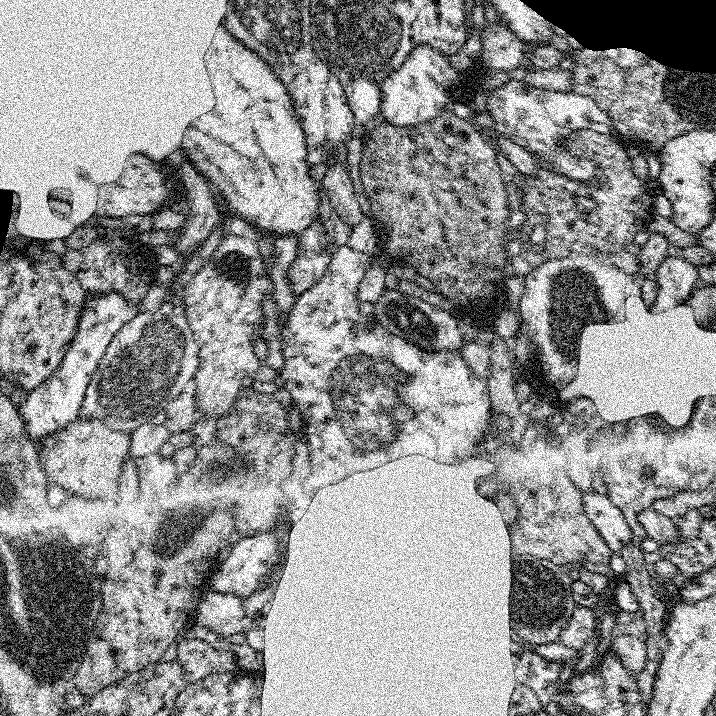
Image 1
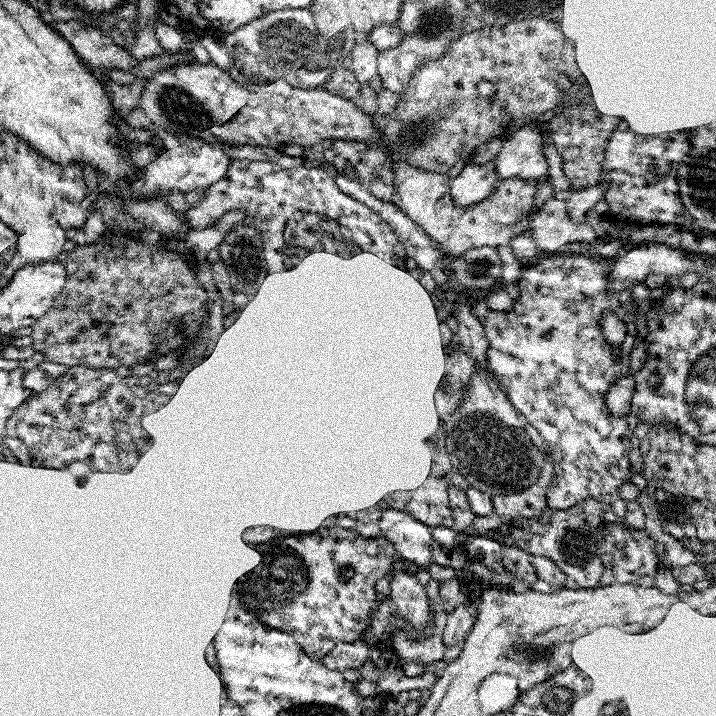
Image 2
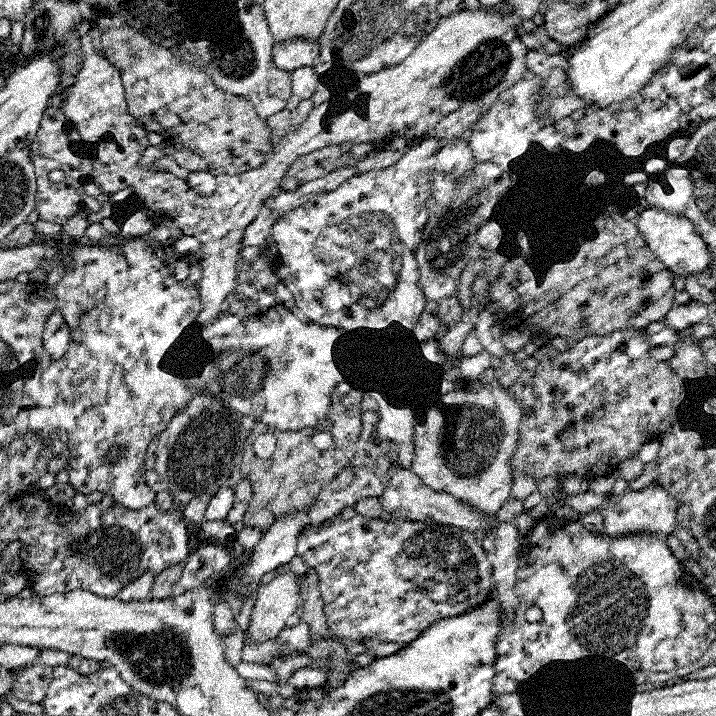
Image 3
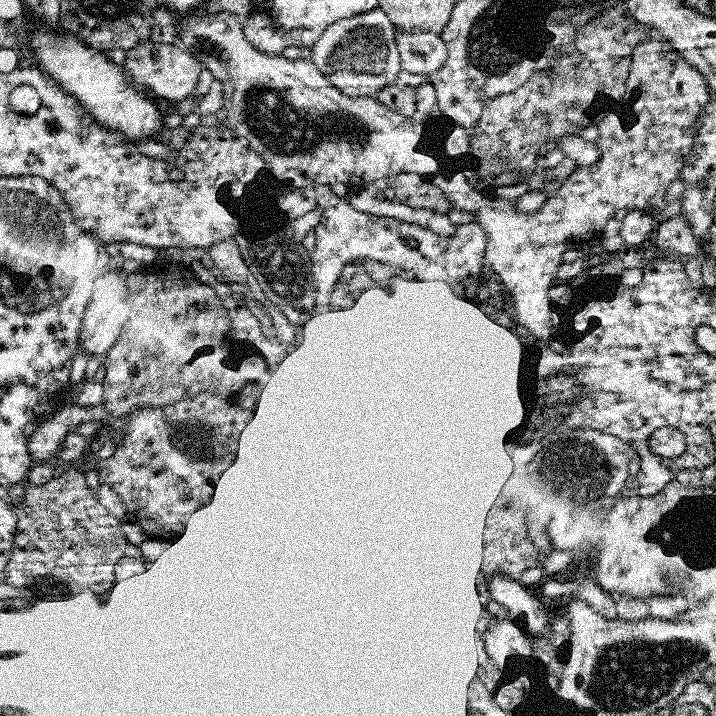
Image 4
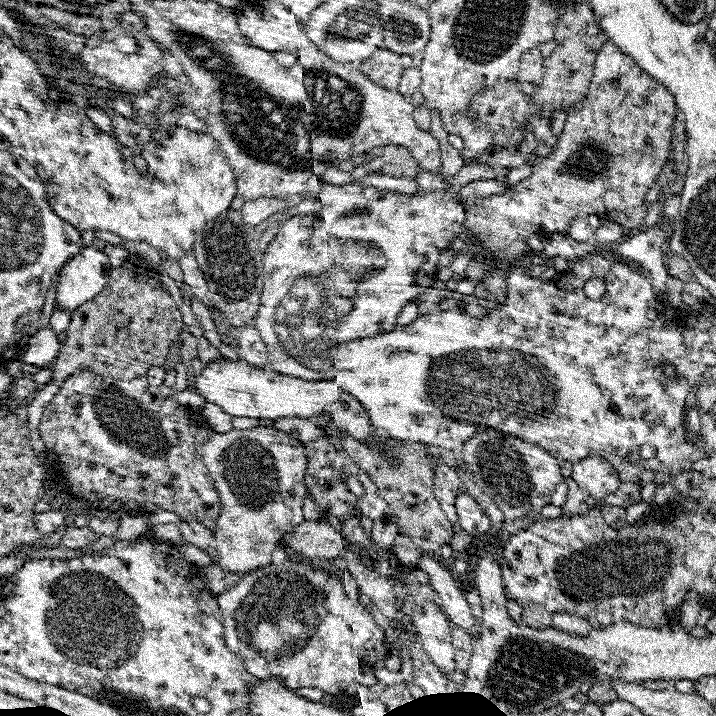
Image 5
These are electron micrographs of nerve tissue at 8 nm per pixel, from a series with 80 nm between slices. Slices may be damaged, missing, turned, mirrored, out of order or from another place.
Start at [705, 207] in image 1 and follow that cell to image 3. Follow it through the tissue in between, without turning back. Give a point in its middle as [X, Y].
[652, 510]

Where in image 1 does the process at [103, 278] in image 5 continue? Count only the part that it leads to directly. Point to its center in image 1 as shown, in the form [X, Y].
[426, 78]

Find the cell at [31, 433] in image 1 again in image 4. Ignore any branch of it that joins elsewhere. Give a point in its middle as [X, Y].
[311, 1]

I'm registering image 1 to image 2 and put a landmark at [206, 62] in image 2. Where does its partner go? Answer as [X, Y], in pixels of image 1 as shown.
[175, 291]

